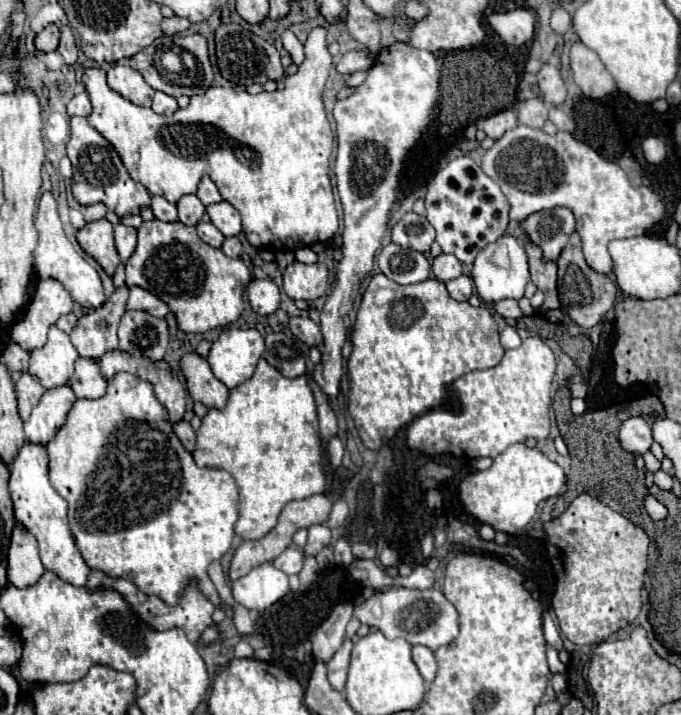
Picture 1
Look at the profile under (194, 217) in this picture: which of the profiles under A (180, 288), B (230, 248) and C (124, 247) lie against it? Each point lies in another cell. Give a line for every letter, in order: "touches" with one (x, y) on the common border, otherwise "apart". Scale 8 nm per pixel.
A: touches (186, 224)
B: apart
C: apart

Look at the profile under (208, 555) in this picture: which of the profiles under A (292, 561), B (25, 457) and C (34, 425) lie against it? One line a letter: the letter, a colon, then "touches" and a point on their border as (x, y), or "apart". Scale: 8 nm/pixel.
A: apart
B: touches (67, 510)
C: touches (64, 423)

